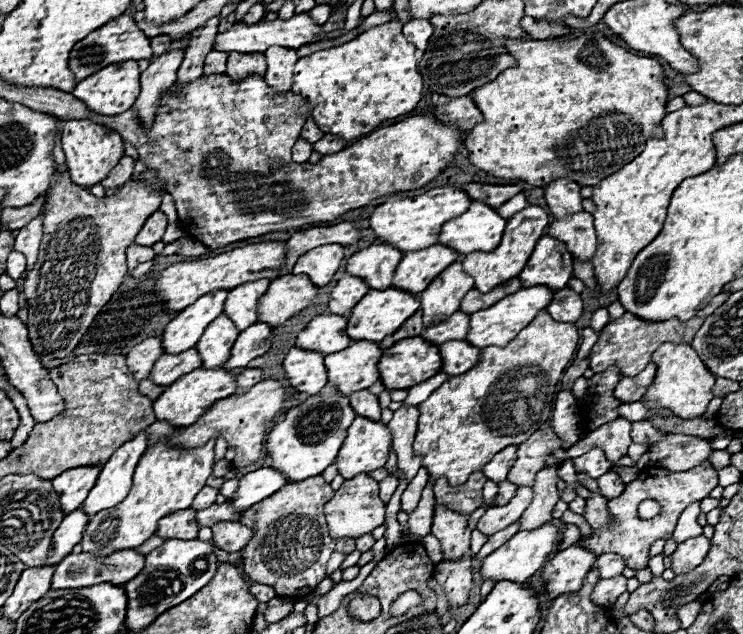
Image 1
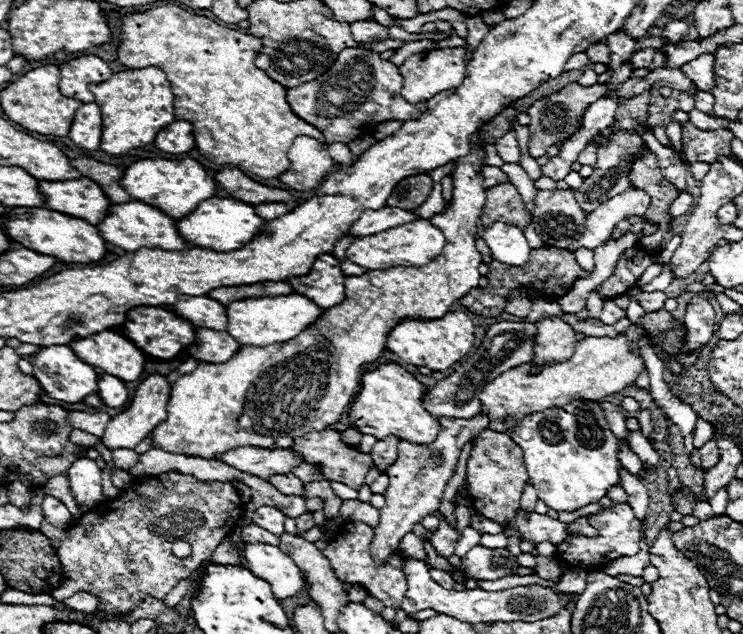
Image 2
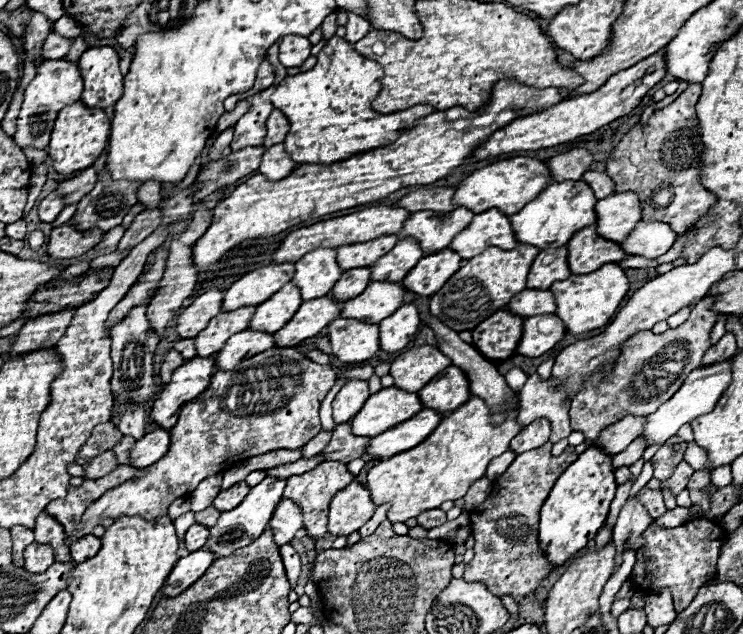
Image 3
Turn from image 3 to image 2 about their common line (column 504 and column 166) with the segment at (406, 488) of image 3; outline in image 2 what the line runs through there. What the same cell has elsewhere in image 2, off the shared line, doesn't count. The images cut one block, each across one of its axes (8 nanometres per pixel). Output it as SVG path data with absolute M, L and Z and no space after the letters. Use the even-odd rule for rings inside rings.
M472 134L470 146L472 152L464 158L456 160L456 170L452 174L452 200L450 204L430 216L430 224L438 226L446 236L446 246L442 252L424 266L402 266L388 270L368 270L362 276L346 276L344 288L346 298L332 308L326 308L322 316L302 330L296 338L288 342L276 342L272 346L240 346L240 350L228 360L220 364L200 362L194 372L182 374L172 384L170 402L168 402L168 420L154 430L152 448L160 448L174 454L214 458L232 446L260 446L260 448L290 448L294 438L304 436L312 430L324 430L330 424L338 422L342 414L350 408L354 396L360 386L362 364L372 364L382 350L386 348L388 330L406 316L412 318L440 318L450 306L460 300L468 290L478 286L480 272L478 266L482 262L480 252L476 250L476 234L480 212L486 202L486 188L480 170L484 168L484 134ZM246 408L252 418L252 428L238 428L238 416Z

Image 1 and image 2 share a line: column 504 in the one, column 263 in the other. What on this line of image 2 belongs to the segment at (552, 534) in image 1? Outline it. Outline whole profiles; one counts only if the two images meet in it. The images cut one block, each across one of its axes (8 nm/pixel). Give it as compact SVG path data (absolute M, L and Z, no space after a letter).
M246 544L244 556L248 560L248 568L258 576L264 578L272 594L276 598L288 598L306 590L304 576L300 568L286 556L278 546L272 544Z

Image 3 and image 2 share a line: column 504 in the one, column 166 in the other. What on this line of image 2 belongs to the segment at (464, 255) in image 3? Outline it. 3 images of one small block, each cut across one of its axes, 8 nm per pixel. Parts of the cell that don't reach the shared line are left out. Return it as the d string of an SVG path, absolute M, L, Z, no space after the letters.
M132 200L126 204L112 204L108 216L98 224L102 238L114 246L120 246L126 252L136 252L138 248L162 248L162 250L184 250L190 248L176 232L174 220L162 210L144 204L140 200Z

